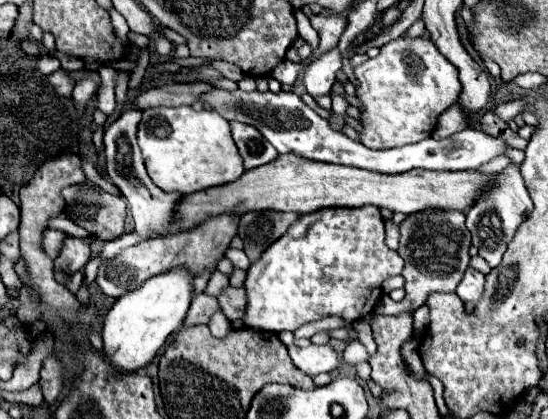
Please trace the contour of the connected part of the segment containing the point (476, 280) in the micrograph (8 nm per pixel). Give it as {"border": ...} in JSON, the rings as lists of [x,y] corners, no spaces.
{"border":[[[468,267],[464,279],[460,281],[460,285],[458,285],[458,289],[456,289],[456,293],[458,293],[458,297],[460,297],[464,303],[478,305],[480,299],[482,299],[482,295],[484,295],[484,283],[486,283],[486,277],[484,277],[480,271]]]}

